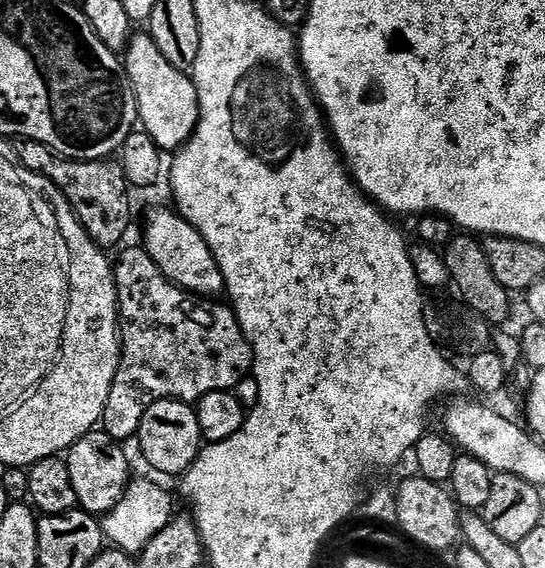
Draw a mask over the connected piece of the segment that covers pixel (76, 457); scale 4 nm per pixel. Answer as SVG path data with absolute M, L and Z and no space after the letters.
M102 429L89 431L65 452L66 468L72 477L72 489L76 489L78 507L95 517L105 516L119 501L132 482L130 463L122 452L123 444Z

